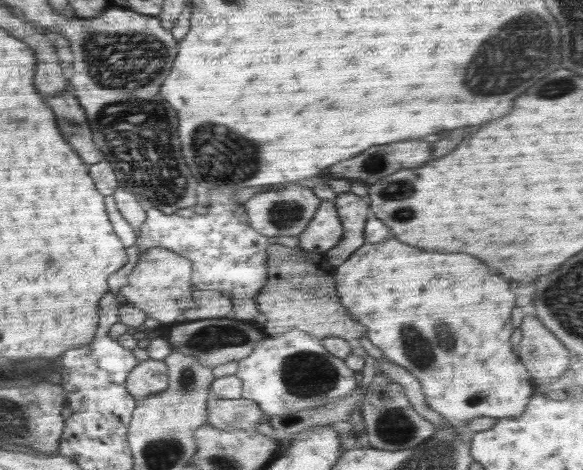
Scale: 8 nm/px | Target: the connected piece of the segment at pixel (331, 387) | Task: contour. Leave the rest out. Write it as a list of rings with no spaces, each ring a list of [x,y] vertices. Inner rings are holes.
[[[300,329],[282,334],[262,333],[264,339],[246,359],[238,361],[236,376],[243,384],[242,397],[258,403],[269,416],[292,414],[342,400],[356,388],[354,371],[321,346],[321,340]]]

